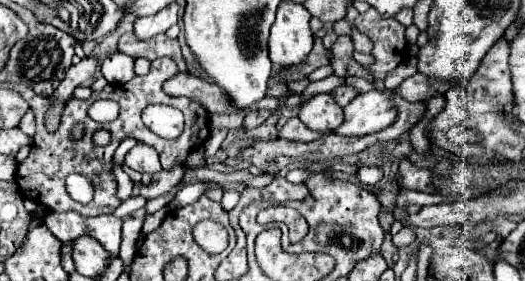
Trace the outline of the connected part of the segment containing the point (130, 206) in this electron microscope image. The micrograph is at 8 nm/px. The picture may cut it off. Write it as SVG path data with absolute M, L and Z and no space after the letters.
M142 196L130 197L115 209L113 215L118 218L123 218L125 215L145 207L146 202L147 200Z

